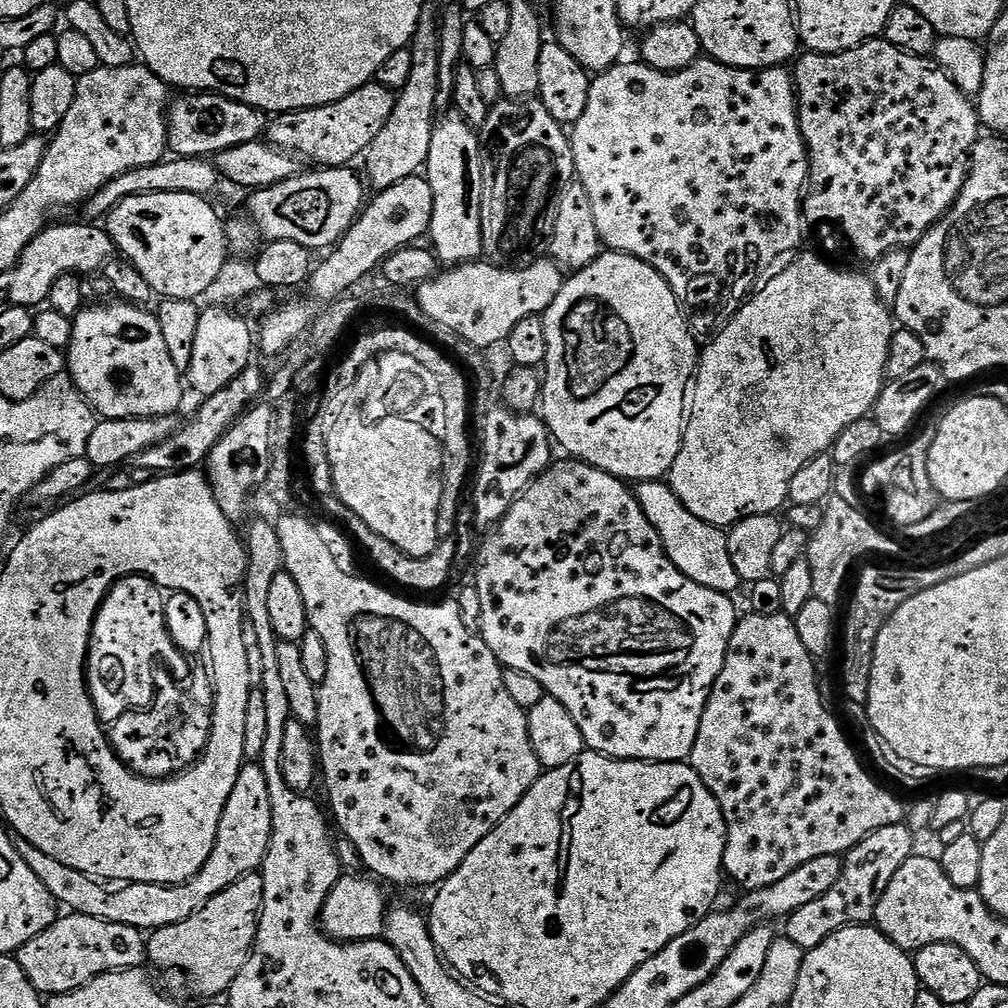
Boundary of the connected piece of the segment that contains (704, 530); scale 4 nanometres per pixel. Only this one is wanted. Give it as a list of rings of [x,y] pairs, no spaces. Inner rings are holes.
[[[663,479],[637,483],[634,495],[650,526],[658,530],[658,538],[662,542],[664,553],[687,580],[698,582],[698,586],[704,586],[715,592],[736,594],[742,587],[742,581],[738,570],[734,570],[734,562],[730,562],[725,529],[715,528],[702,522],[700,518],[694,518],[694,514],[690,514],[690,510],[686,510],[686,506],[682,506],[678,496],[674,494],[671,483]]]

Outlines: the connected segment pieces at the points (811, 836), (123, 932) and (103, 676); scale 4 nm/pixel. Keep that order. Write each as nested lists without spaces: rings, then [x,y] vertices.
[[[748,614],[745,616],[745,620],[743,617],[736,625],[734,634],[728,643],[724,665],[710,690],[710,698],[706,702],[702,722],[698,726],[698,738],[692,747],[690,763],[694,771],[702,778],[706,790],[710,790],[710,794],[714,794],[714,798],[724,815],[726,830],[728,831],[728,841],[724,851],[724,872],[727,879],[729,876],[734,883],[741,884],[744,890],[769,888],[782,882],[782,878],[794,874],[794,870],[798,870],[798,866],[806,866],[806,862],[814,862],[823,856],[840,856],[849,851],[848,856],[843,857],[844,869],[838,882],[826,894],[822,894],[822,898],[814,898],[814,902],[806,902],[806,906],[802,906],[783,921],[783,935],[786,939],[794,942],[794,946],[807,950],[816,948],[827,936],[833,936],[839,928],[864,926],[875,917],[880,895],[886,890],[886,886],[890,886],[890,878],[894,878],[894,874],[898,874],[898,870],[902,870],[904,863],[914,855],[914,848],[912,848],[914,837],[907,823],[901,822],[906,816],[905,805],[900,805],[890,793],[883,792],[872,781],[871,774],[860,765],[855,750],[848,745],[848,740],[844,737],[839,722],[828,713],[828,708],[824,705],[823,698],[820,697],[820,684],[816,681],[817,661],[810,654],[810,650],[806,650],[806,646],[802,646],[802,638],[798,638],[795,619],[783,614],[778,616]]]
[[[81,912],[64,915],[42,934],[30,938],[30,942],[23,944],[20,951],[15,953],[26,978],[30,978],[37,992],[48,998],[65,996],[67,992],[78,990],[96,976],[107,972],[145,967],[148,946],[141,929],[84,916]]]
[[[127,576],[119,580],[108,592],[100,604],[99,612],[92,627],[91,645],[88,647],[87,666],[85,676],[88,684],[88,695],[96,710],[96,716],[101,723],[111,726],[124,715],[130,712],[149,711],[156,689],[154,686],[154,673],[157,669],[156,661],[164,663],[163,667],[172,675],[175,683],[182,684],[192,673],[189,659],[177,647],[167,630],[165,620],[165,595],[152,580],[144,576]]]

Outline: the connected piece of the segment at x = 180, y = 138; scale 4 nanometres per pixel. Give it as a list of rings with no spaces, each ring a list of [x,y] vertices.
[[[188,94],[185,100],[171,101],[168,109],[168,152],[176,158],[199,160],[214,158],[219,152],[230,150],[236,146],[246,146],[250,142],[260,140],[265,135],[270,123],[269,117],[259,108],[251,108],[239,104],[236,100],[227,100],[215,94]]]

